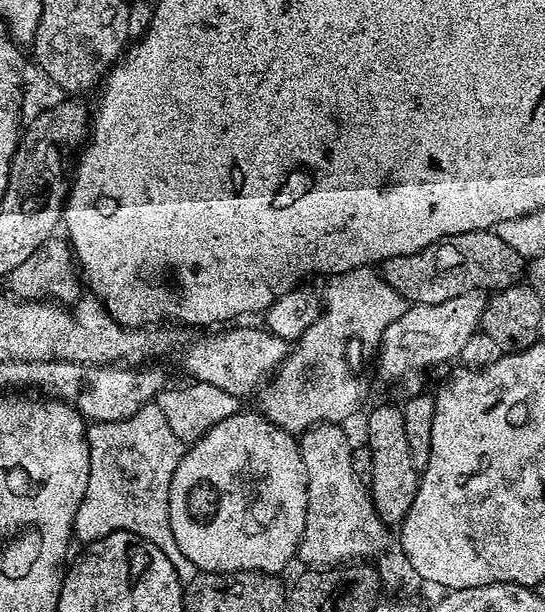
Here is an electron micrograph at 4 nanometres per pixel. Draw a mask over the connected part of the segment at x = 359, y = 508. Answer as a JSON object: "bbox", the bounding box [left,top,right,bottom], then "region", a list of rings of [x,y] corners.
{"bbox":[299,423,390,569],"region":[[[320,423],[300,436],[303,465],[307,465],[307,517],[299,548],[300,562],[313,569],[373,561],[385,551],[390,528],[375,513],[366,484],[355,477],[354,444],[345,436],[344,426]]]}

